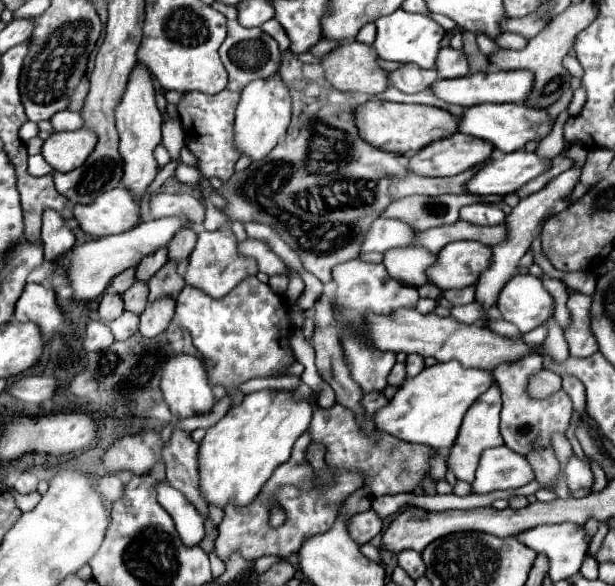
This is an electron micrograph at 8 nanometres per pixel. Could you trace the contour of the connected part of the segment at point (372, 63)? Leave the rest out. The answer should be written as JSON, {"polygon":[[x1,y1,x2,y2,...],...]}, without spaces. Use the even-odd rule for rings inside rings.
{"polygon":[[359,41,343,43,323,59,327,81,339,91,357,91,367,95,383,93,389,85,389,73,377,63,373,47]]}

